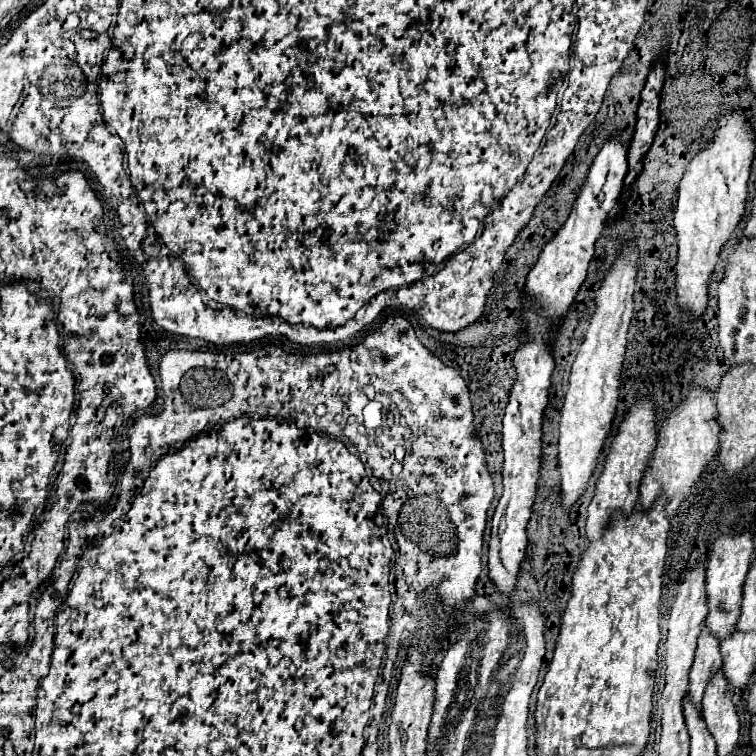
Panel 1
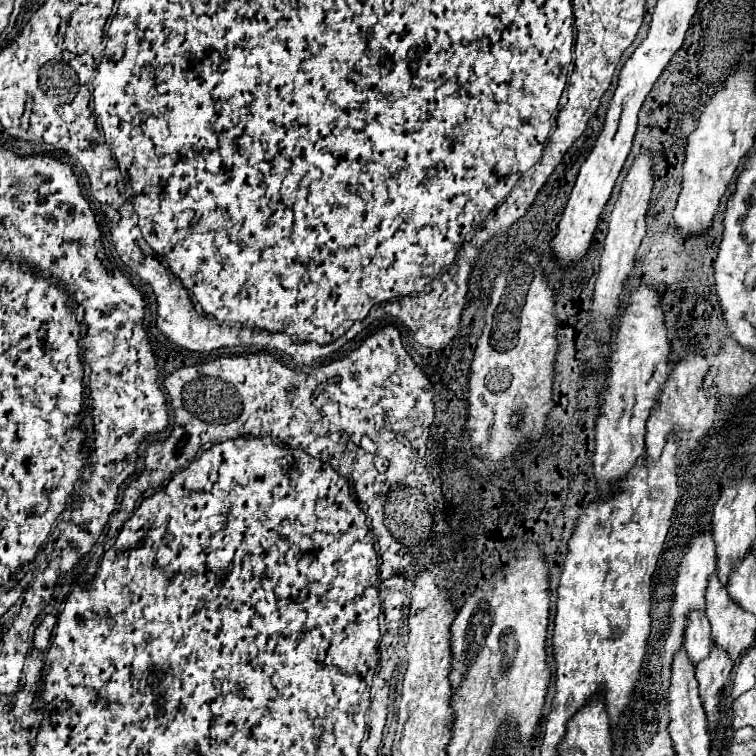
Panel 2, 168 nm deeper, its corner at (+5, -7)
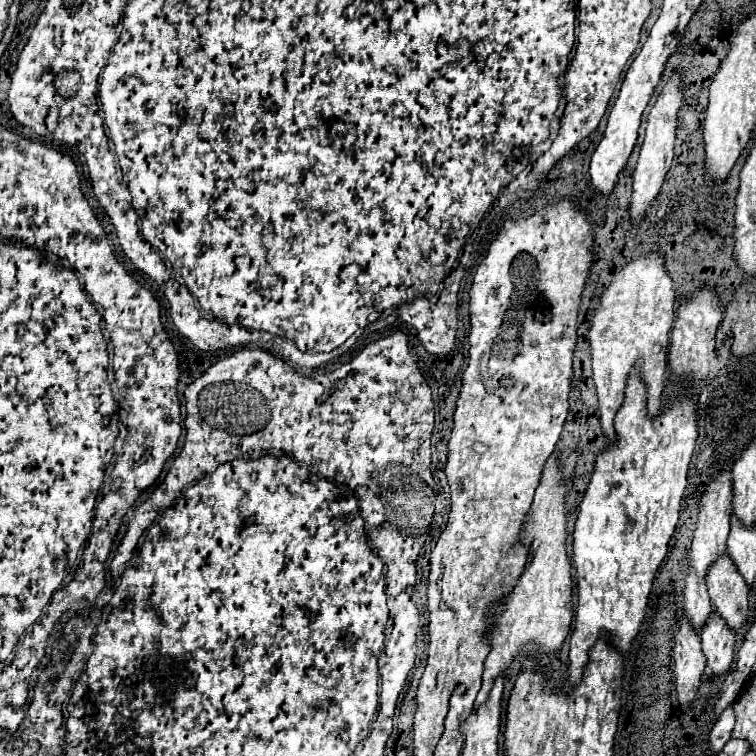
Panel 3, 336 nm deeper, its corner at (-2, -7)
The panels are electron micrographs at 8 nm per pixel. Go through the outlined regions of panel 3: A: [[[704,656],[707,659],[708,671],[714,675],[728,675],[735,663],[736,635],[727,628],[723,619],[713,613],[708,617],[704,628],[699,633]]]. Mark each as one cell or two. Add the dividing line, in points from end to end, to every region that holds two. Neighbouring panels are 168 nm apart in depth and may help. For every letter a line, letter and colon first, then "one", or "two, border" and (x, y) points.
A: one

